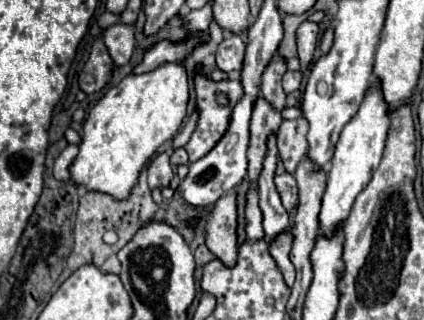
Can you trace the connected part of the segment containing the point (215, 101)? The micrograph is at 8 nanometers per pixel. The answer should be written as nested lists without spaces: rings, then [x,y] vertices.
[[[196,75],[194,91],[196,91],[196,107],[198,107],[198,125],[196,125],[190,141],[184,147],[190,155],[190,161],[198,161],[200,157],[204,157],[218,143],[218,139],[224,135],[224,131],[228,129],[230,113],[242,97],[242,85],[240,85],[240,81],[232,81],[232,79],[212,81],[206,75]]]

